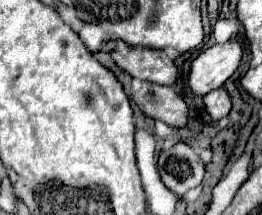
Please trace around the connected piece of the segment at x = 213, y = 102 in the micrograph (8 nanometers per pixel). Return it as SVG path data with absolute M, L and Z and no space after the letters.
M215 89L215 91L207 93L203 97L203 103L205 103L205 111L209 113L209 117L213 121L227 117L227 113L231 111L231 99L229 99L225 89Z

